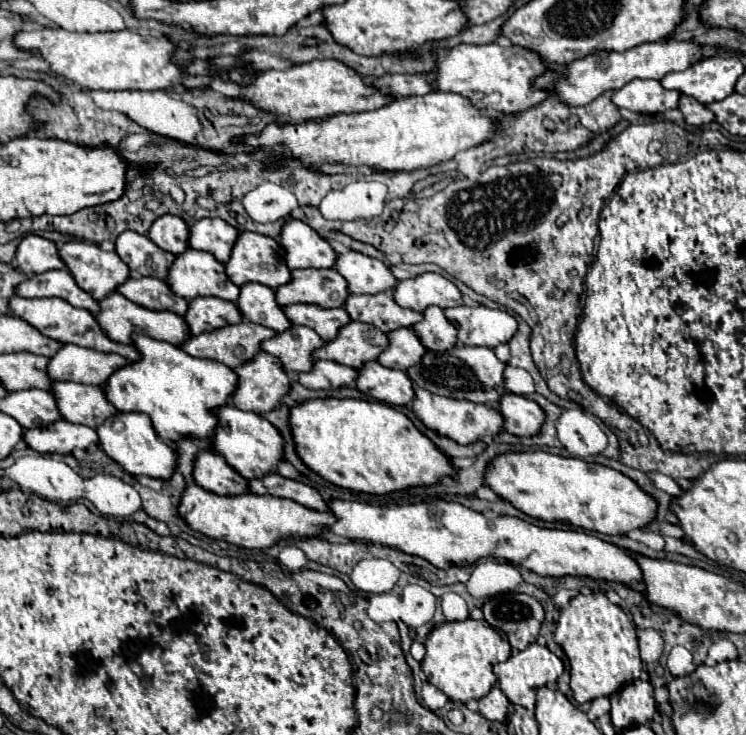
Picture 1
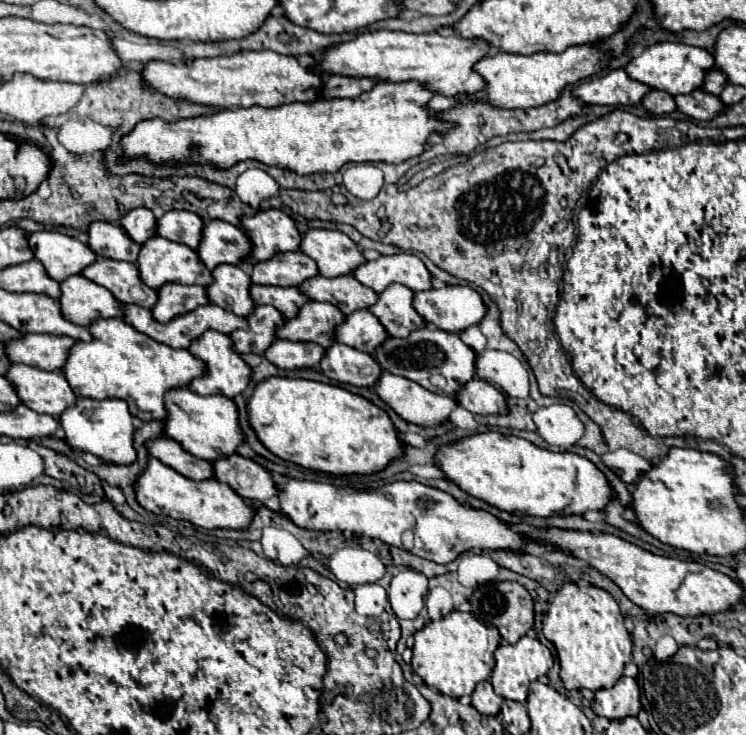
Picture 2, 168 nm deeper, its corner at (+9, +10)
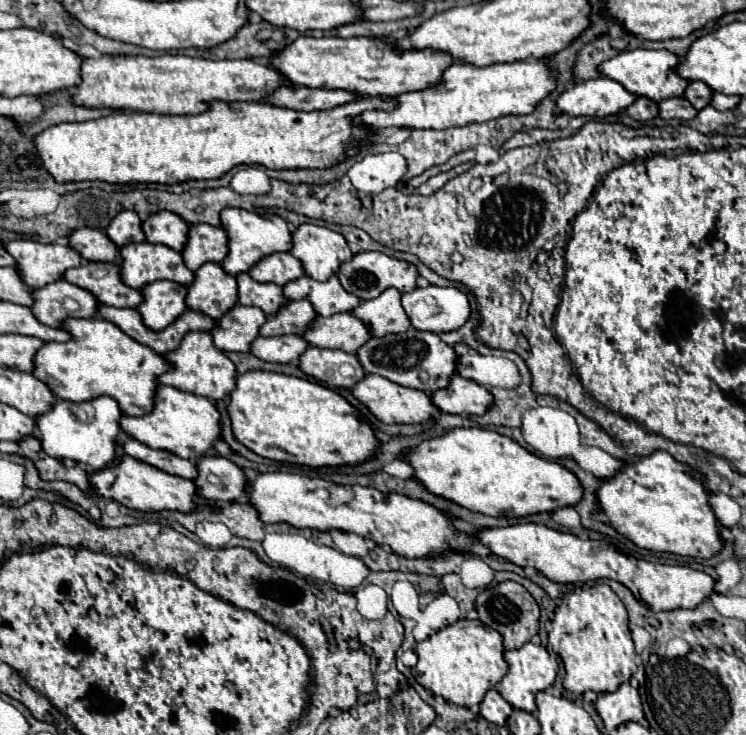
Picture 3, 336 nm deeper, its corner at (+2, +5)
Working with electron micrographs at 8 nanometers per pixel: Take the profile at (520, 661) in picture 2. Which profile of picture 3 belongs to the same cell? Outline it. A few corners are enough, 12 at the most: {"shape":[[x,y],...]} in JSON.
{"shape":[[543,645],[505,651],[497,691],[515,709],[535,711],[559,663]]}

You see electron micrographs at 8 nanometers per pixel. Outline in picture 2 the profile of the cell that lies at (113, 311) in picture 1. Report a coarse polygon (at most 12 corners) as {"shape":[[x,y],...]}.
{"shape":[[80,274],[62,280],[60,310],[72,324],[122,316],[106,288]]}

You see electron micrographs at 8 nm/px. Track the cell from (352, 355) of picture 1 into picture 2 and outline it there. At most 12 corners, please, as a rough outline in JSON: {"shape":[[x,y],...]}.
{"shape":[[310,300],[276,336],[328,348],[344,314]]}

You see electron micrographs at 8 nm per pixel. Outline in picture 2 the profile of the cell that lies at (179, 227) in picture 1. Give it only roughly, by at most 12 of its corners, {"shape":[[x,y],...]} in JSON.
{"shape":[[148,208],[130,210],[120,226],[138,244],[156,236]]}

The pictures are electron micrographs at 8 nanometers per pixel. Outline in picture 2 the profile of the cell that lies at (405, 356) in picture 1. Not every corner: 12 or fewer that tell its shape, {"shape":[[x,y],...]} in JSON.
{"shape":[[368,310],[344,316],[334,340],[372,354],[388,338]]}

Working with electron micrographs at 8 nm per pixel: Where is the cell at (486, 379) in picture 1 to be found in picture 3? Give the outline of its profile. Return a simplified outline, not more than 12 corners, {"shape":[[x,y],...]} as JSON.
{"shape":[[437,333],[373,337],[367,373],[425,393],[449,387],[459,355]]}

